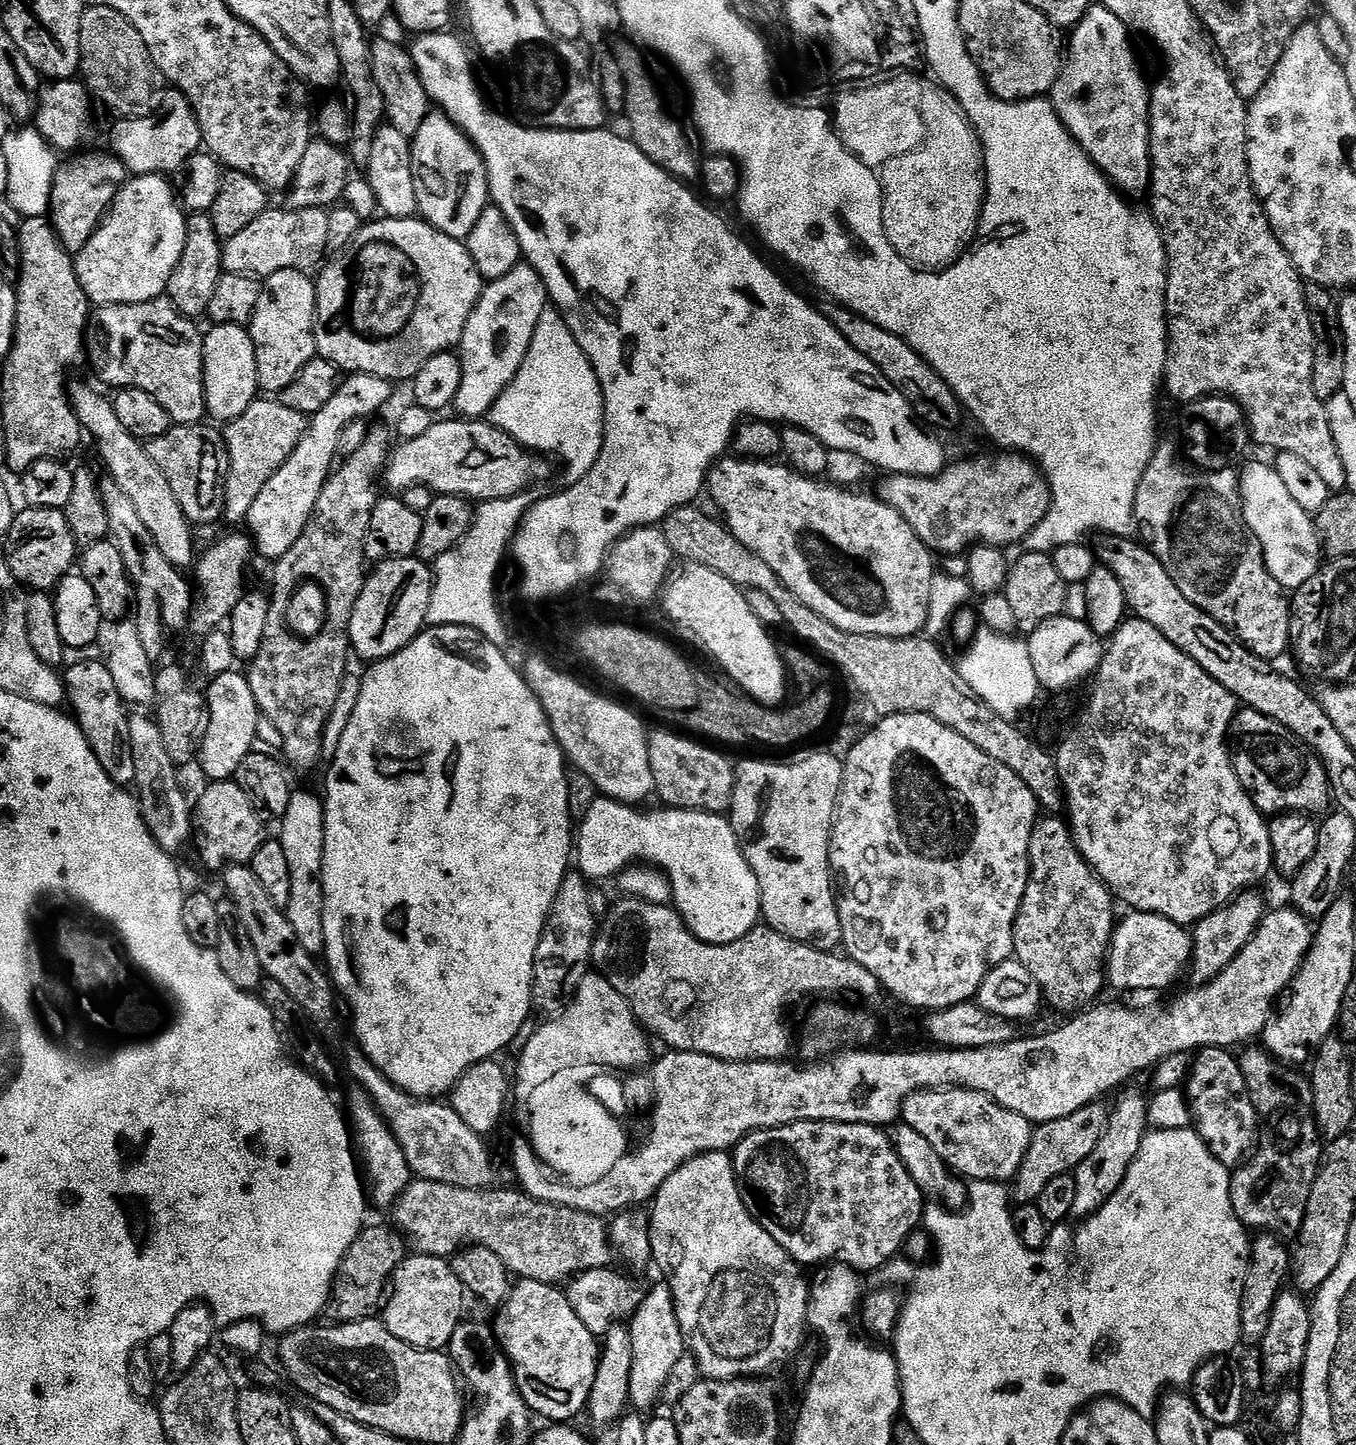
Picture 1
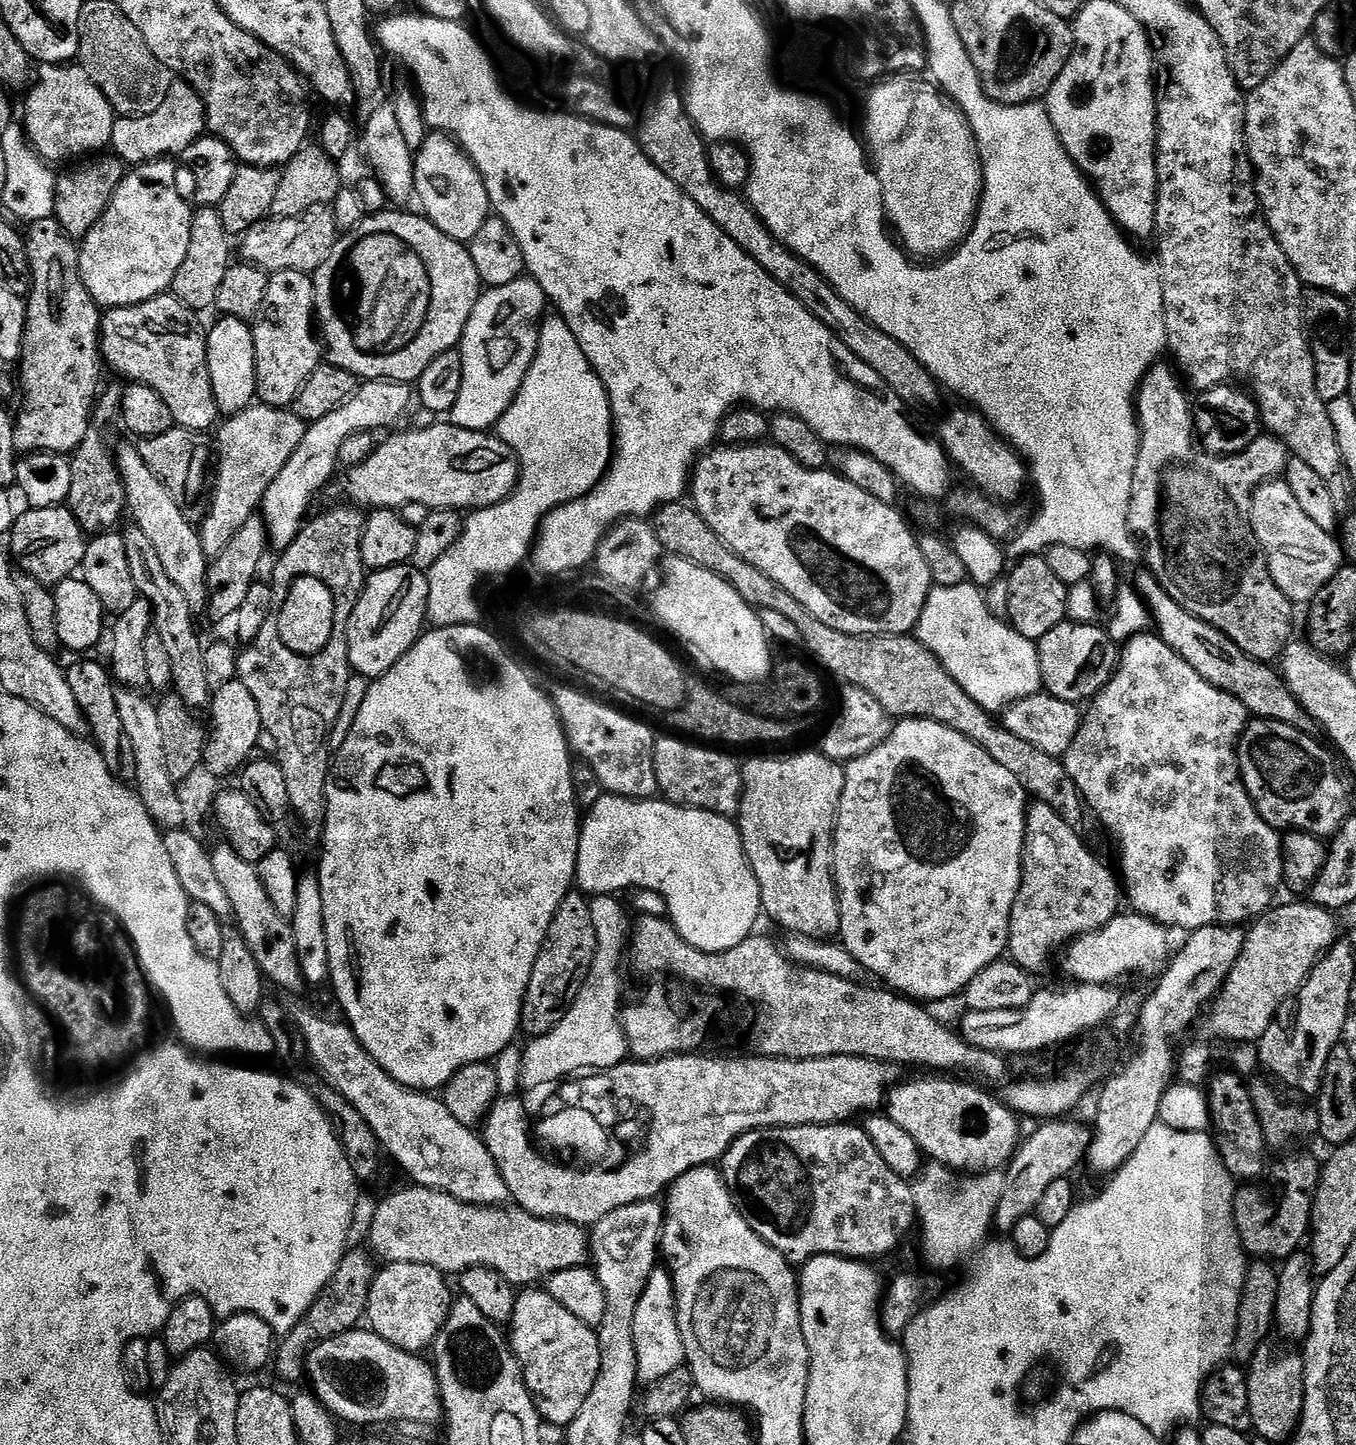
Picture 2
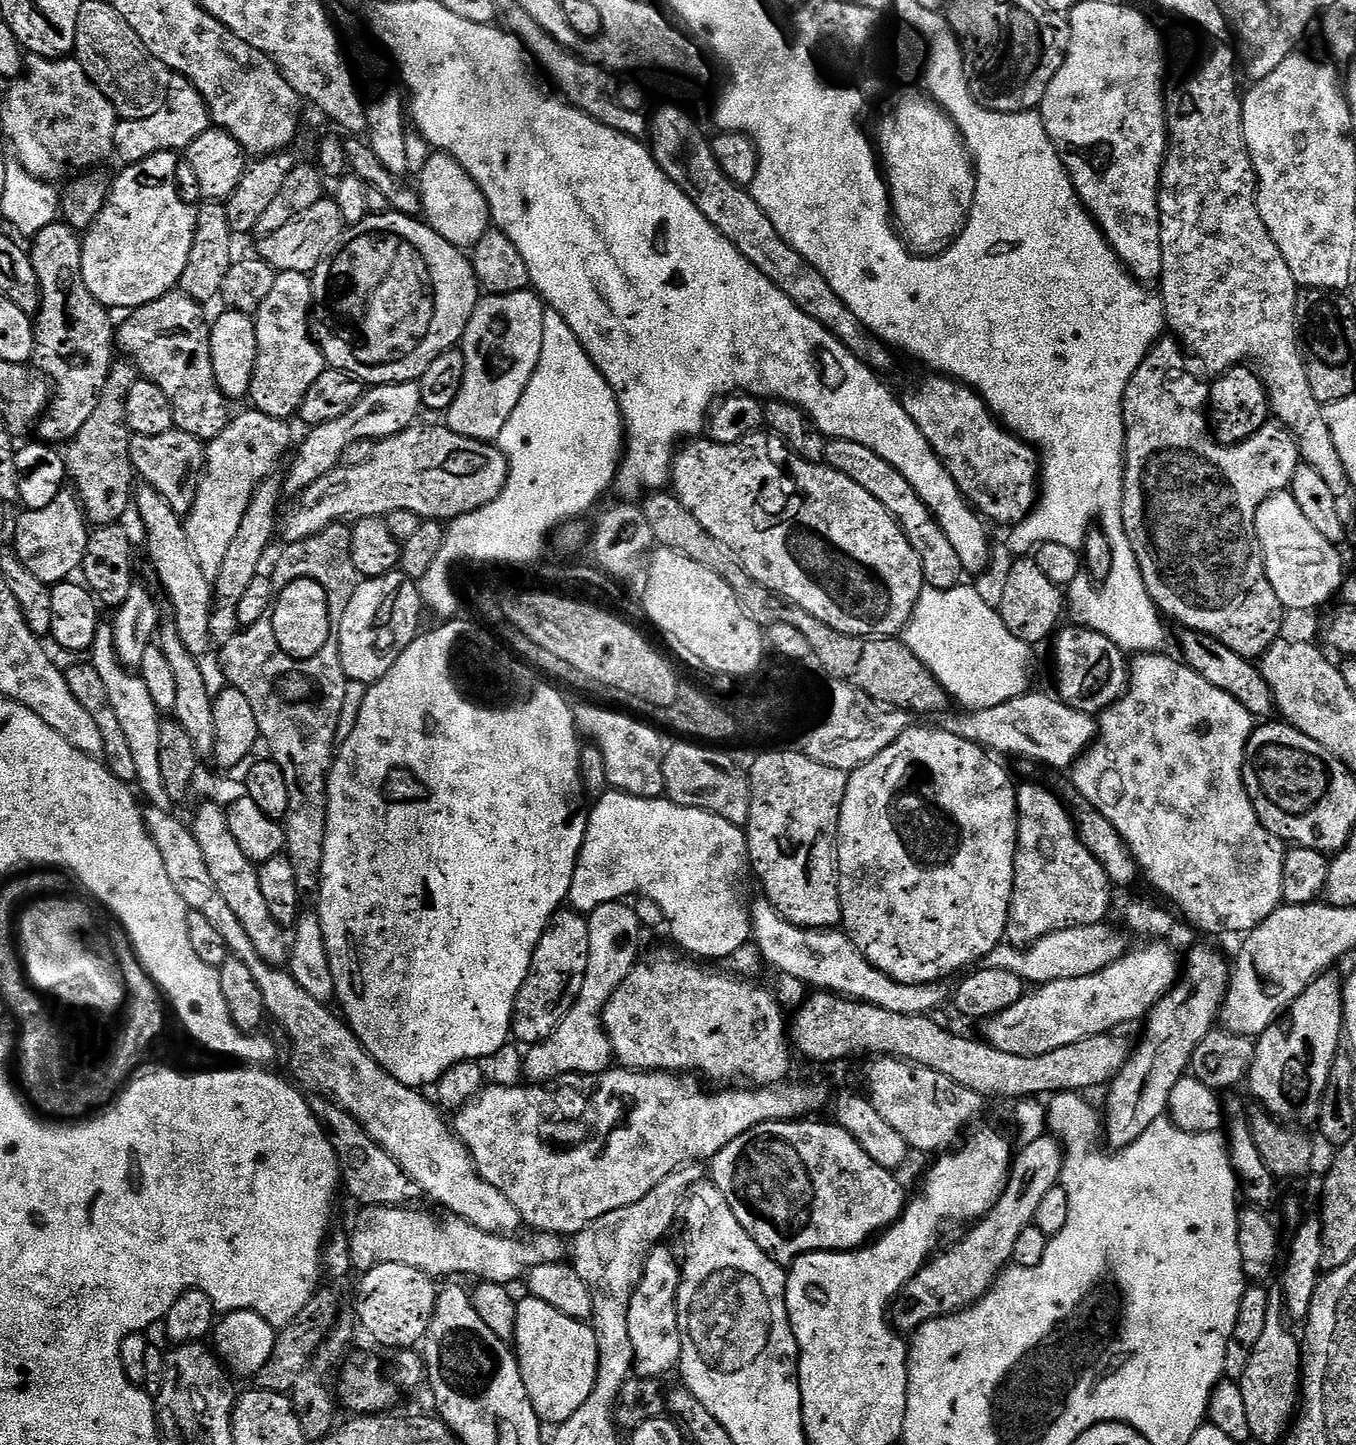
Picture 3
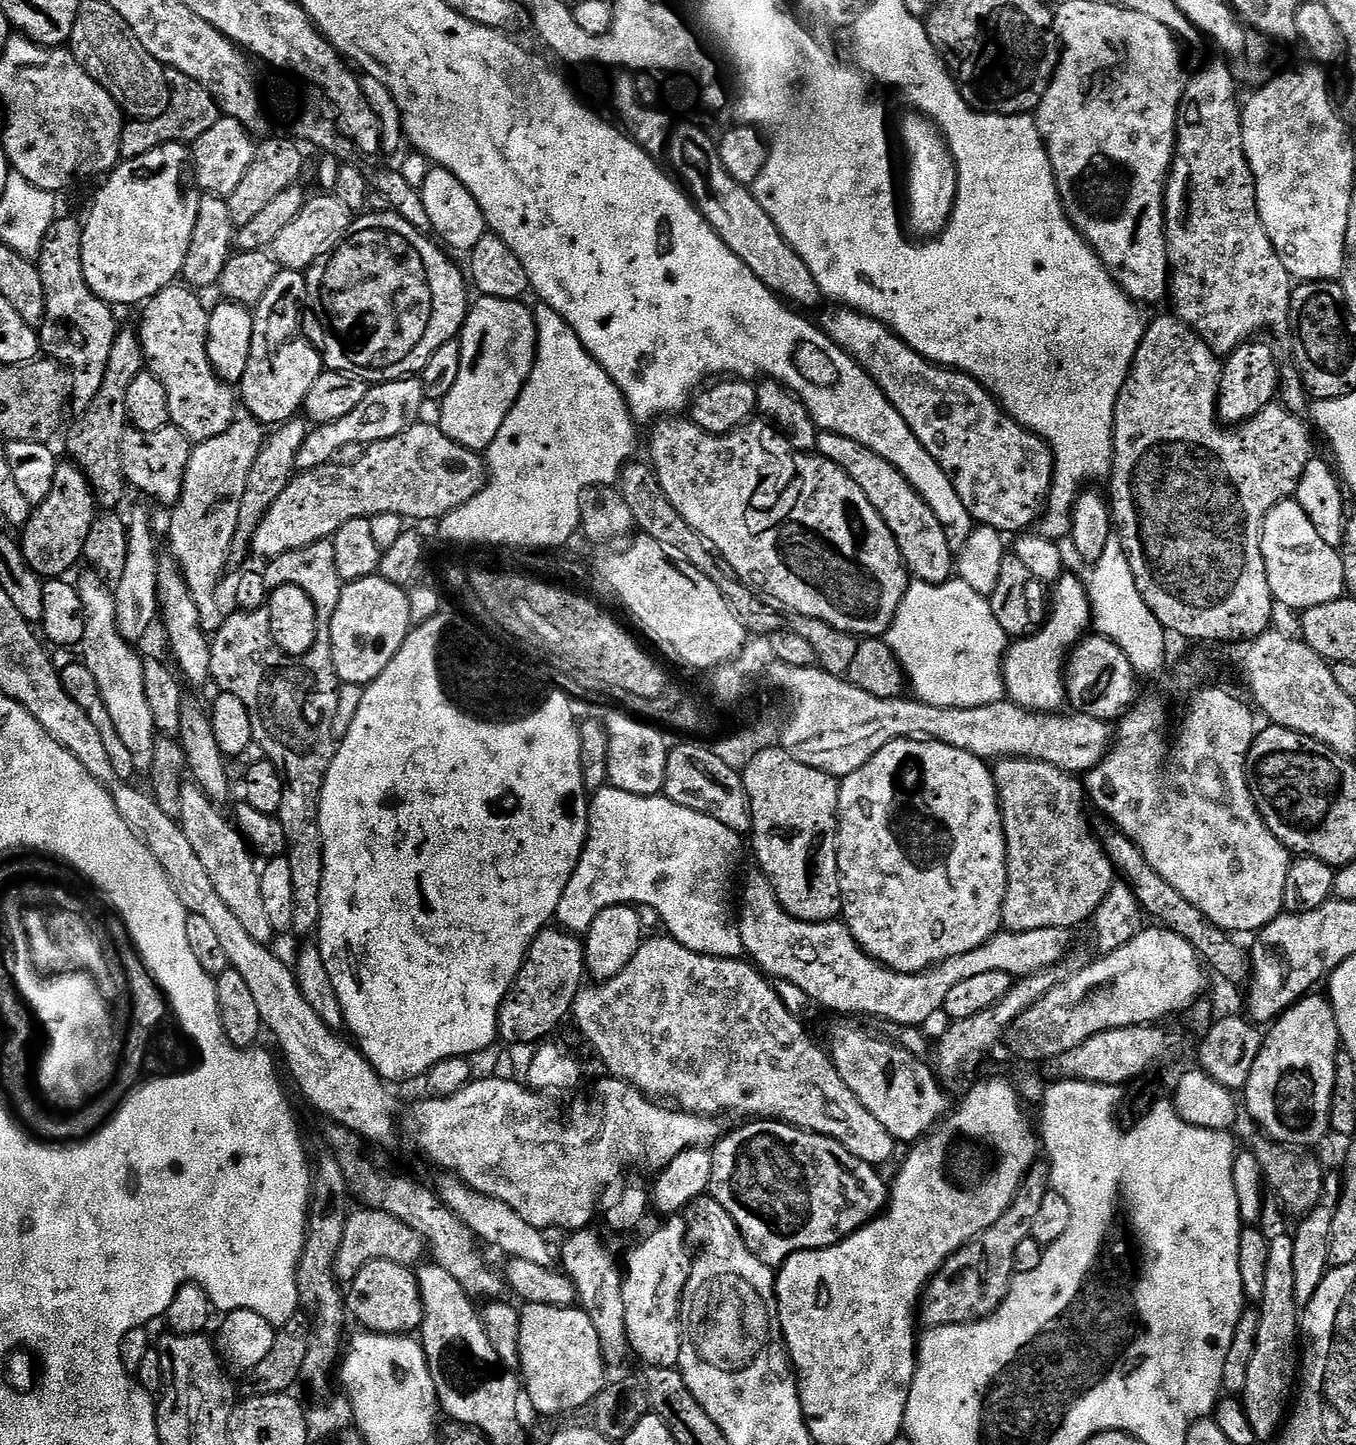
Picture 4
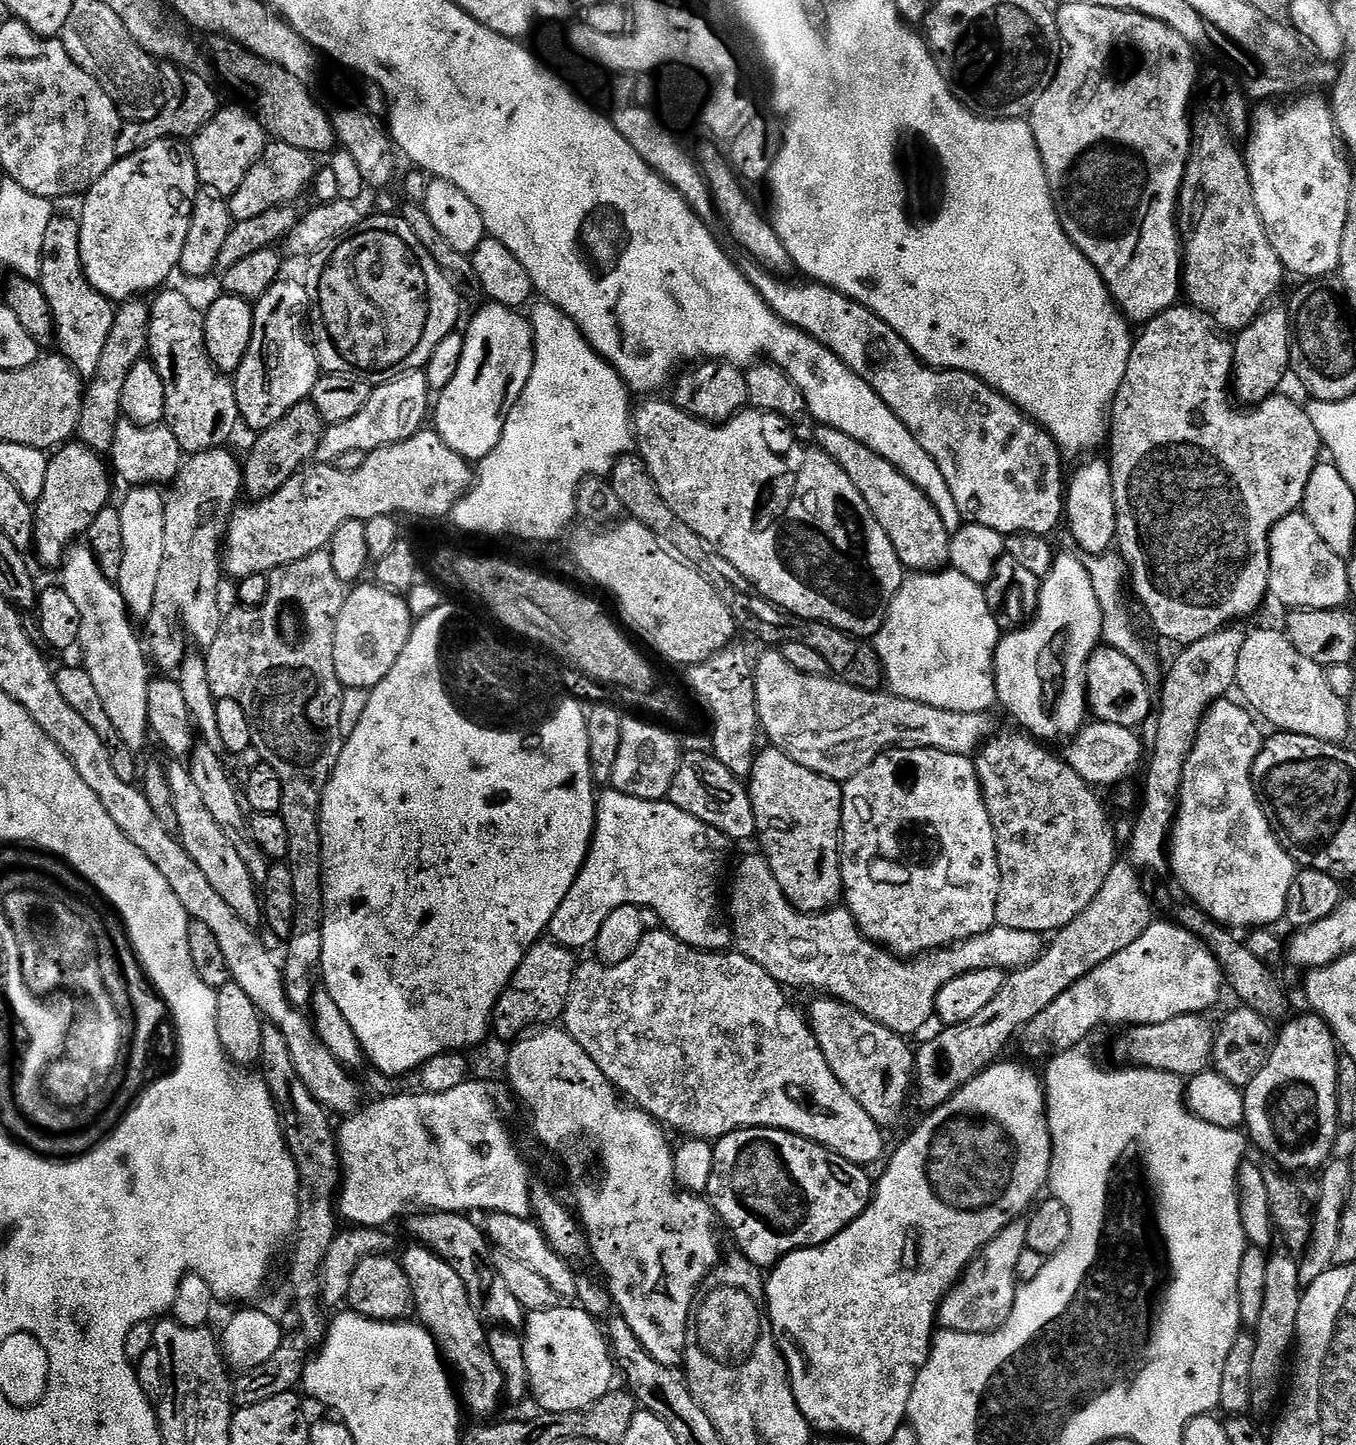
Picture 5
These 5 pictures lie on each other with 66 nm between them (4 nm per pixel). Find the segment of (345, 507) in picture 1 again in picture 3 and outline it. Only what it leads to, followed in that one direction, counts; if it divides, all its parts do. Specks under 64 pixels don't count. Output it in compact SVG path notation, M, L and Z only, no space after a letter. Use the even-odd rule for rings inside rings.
M347 523L331 524L328 528L308 536L305 540L294 540L276 560L276 569L270 572L273 585L283 586L295 579L313 579L325 588L328 602L337 609L344 609L350 602L358 583L356 567L352 565L352 530ZM268 618L259 620L249 628L236 630L236 633L218 652L227 683L244 694L257 719L259 735L270 742L272 759L286 778L287 808L283 818L284 852L290 866L294 866L294 878L302 894L315 893L320 887L322 874L322 854L326 838L326 814L328 813L328 772L334 759L335 732L342 713L348 676L342 670L342 658L335 639L326 642L322 650L313 657L299 660L291 657L278 646L274 630Z

